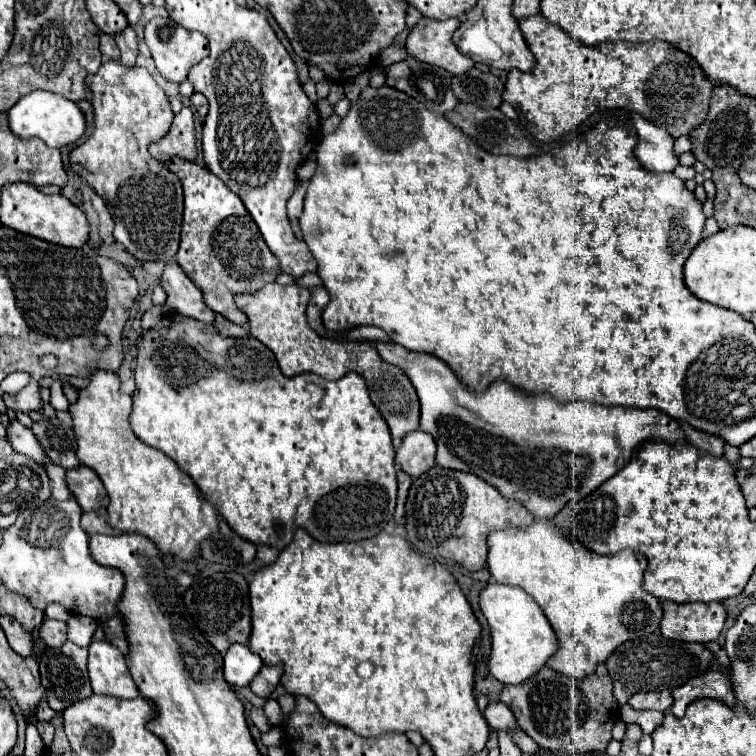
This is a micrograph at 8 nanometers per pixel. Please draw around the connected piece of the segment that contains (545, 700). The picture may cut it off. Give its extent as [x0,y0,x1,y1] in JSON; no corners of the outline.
[501,664,619,752]

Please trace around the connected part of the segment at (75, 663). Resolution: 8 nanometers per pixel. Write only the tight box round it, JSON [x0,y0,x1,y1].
[39,640,93,712]

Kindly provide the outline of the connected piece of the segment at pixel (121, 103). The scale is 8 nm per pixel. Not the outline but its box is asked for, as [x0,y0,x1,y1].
[69,60,183,262]

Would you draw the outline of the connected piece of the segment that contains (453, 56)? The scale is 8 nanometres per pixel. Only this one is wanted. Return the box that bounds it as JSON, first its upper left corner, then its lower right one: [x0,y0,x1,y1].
[405,18,473,76]

